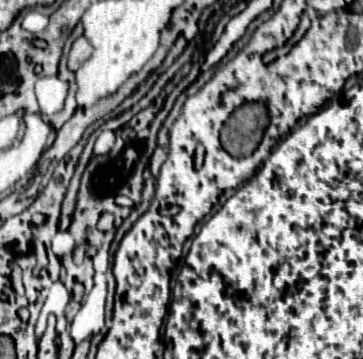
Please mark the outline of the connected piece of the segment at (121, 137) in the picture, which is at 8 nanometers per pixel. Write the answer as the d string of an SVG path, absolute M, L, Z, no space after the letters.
M134 117L128 125L124 125L122 129L118 129L116 143L110 149L110 153L94 157L88 163L88 169L82 175L82 189L78 193L78 205L76 205L76 211L74 211L70 229L68 229L76 237L78 245L86 243L88 239L90 239L90 243L94 247L102 245L102 233L98 233L98 229L96 229L96 223L98 223L98 219L100 219L102 213L114 213L116 219L126 217L128 209L122 209L122 207L118 207L114 203L114 197L118 193L130 197L134 203L140 203L142 185L144 185L142 173L148 167L150 157L152 157L152 153L154 153L154 149L158 145L156 143L156 133L158 133L158 121L154 125L152 123L146 125L146 123L140 121L140 117Z

